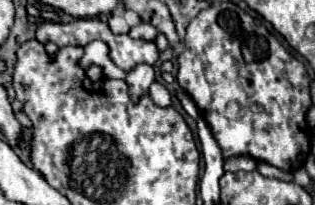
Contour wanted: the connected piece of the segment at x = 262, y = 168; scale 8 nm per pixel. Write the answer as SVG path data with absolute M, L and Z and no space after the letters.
M258 161L256 170L266 177L275 177L287 182L291 182L293 180L292 173L281 171L265 162Z

